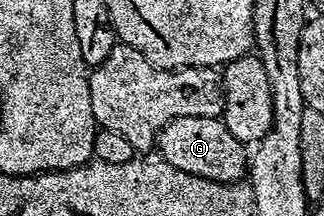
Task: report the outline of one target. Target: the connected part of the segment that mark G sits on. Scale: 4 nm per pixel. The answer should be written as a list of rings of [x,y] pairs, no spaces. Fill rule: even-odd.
[[[199,114],[174,118],[159,131],[158,150],[159,146],[159,157],[182,172],[215,182],[238,182],[245,177],[245,143],[239,142],[219,117]]]

